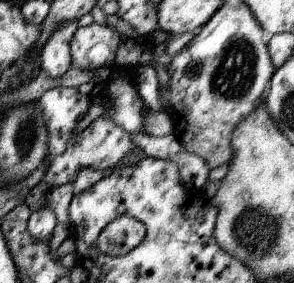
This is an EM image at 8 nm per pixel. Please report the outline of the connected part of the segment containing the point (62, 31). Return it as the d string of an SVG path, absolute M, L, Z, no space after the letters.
M78 21L69 23L53 33L51 40L39 58L39 68L48 77L59 78L69 72L73 66L69 43L78 30Z

